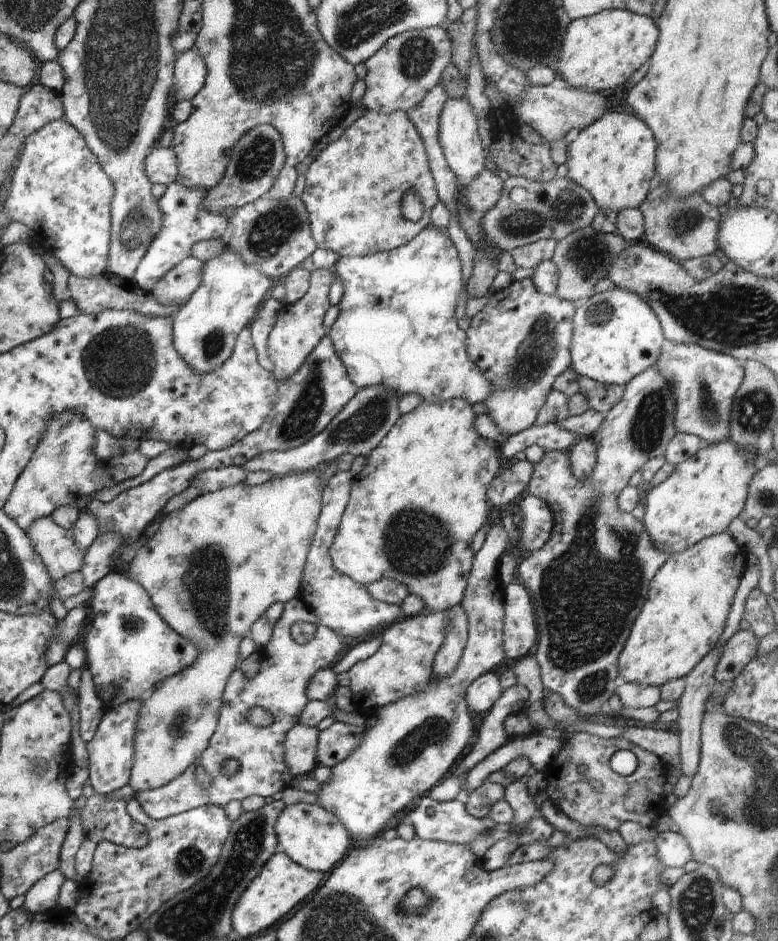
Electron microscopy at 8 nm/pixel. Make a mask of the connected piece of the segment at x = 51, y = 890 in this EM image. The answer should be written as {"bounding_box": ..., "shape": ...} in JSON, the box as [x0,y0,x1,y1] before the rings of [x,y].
{"bounding_box":[24,870,65,913],"shape":[[[56,870],[41,878],[25,894],[24,908],[30,913],[48,913],[58,909],[58,895],[65,876]]]}

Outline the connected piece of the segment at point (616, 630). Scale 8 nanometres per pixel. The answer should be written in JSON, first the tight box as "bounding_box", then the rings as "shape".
{"bounding_box":[516,366,677,719],"shape":[[[655,366],[647,368],[625,385],[622,400],[604,414],[601,427],[590,437],[597,454],[590,478],[582,481],[574,478],[567,452],[545,451],[535,464],[527,486],[530,495],[546,501],[555,524],[550,540],[540,550],[522,558],[517,566],[516,579],[529,592],[535,608],[539,633],[532,654],[540,665],[544,688],[552,693],[558,692],[566,706],[588,719],[607,710],[608,700],[616,693],[619,654],[649,596],[650,581],[670,557],[653,545],[642,521],[632,513],[624,512],[617,500],[634,472],[650,459],[662,457],[665,453],[668,443],[677,433],[673,423],[674,411],[673,385]]]}

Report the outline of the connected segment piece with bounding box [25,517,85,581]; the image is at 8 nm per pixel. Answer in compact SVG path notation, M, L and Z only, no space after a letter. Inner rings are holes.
M52 517L33 520L25 533L53 581L83 567L85 552L75 543L72 530L58 526Z

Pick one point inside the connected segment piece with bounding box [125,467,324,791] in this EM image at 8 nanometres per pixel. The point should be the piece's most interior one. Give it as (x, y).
(212, 568)

